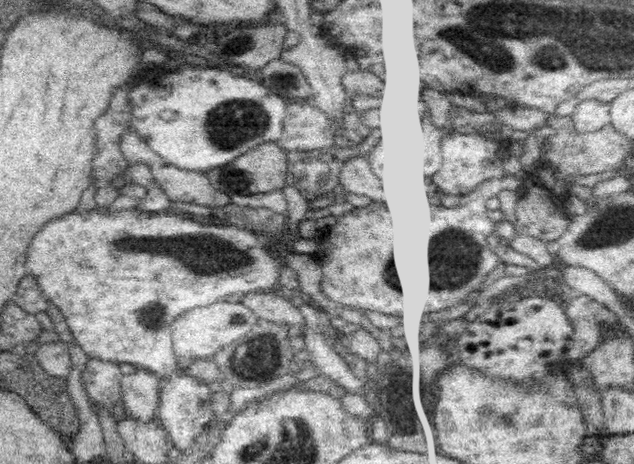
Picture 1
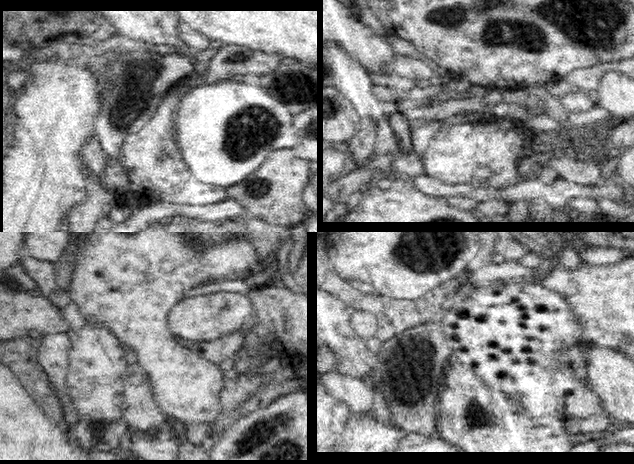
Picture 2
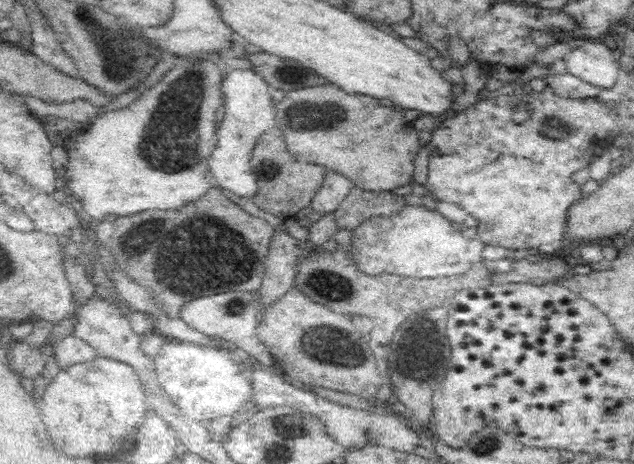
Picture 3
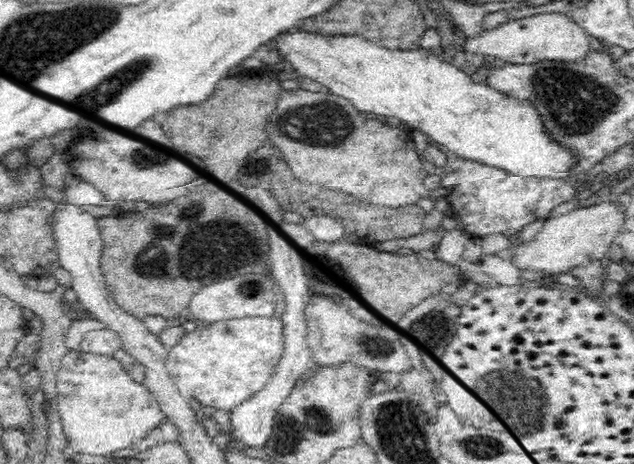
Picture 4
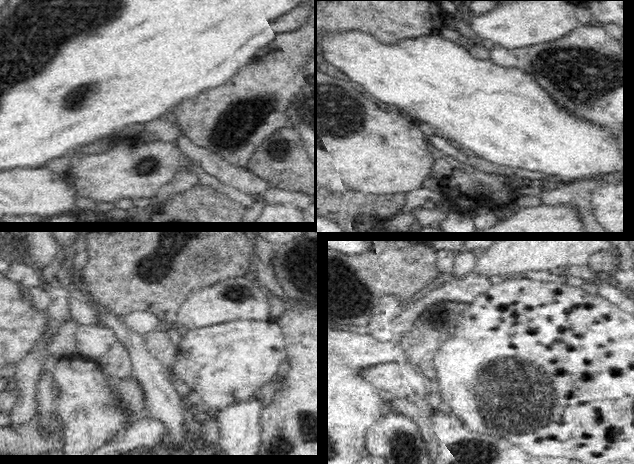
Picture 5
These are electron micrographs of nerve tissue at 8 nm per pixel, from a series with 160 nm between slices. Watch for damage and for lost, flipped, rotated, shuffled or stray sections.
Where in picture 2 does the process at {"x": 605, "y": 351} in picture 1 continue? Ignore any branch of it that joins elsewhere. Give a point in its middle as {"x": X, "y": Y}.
{"x": 614, "y": 376}

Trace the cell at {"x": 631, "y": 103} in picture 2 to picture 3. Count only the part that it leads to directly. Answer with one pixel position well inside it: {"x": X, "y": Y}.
{"x": 595, "y": 63}

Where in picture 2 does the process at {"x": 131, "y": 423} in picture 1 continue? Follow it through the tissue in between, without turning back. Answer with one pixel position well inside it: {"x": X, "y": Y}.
{"x": 150, "y": 450}

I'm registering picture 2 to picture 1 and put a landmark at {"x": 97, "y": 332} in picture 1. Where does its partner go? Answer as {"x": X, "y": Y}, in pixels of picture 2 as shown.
{"x": 100, "y": 326}

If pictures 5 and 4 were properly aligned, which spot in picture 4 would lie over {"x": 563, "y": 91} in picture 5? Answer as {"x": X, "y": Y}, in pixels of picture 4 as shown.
{"x": 567, "y": 102}

